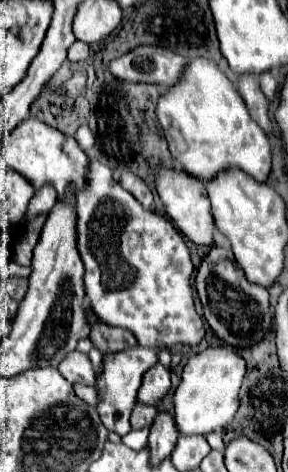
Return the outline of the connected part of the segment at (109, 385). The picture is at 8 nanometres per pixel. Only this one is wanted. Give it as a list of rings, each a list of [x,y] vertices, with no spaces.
[[[136,345],[132,349],[124,349],[124,351],[104,355],[102,373],[96,375],[96,391],[98,391],[98,413],[100,413],[100,419],[104,421],[108,431],[114,431],[122,437],[132,429],[130,427],[130,413],[132,413],[134,401],[136,401],[136,393],[140,389],[144,371],[158,363],[156,353],[158,353],[156,347],[144,349],[144,347]]]

